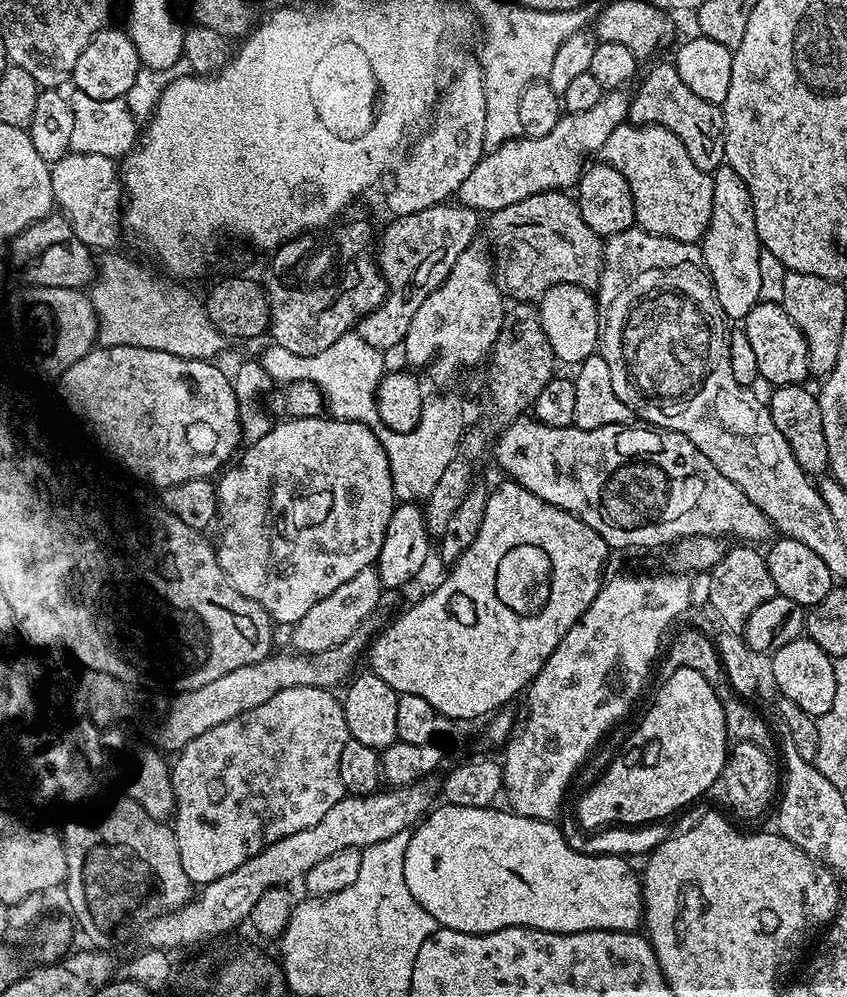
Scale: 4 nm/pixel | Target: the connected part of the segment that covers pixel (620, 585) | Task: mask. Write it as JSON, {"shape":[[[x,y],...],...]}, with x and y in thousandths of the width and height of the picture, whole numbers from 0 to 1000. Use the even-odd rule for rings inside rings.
{"shape":[[[779,574],[776,578],[727,578],[717,583],[710,589],[708,594],[701,600],[701,604],[687,616],[687,620],[678,629],[668,636],[668,640],[664,640],[664,644],[659,644],[659,648],[654,652],[654,656],[649,656],[649,660],[640,668],[640,672],[632,678],[627,686],[621,691],[621,699],[623,698],[623,715],[619,718],[619,727],[608,731],[607,737],[599,743],[600,755],[593,758],[595,768],[595,788],[594,793],[600,794],[599,809],[606,814],[610,814],[614,818],[621,820],[635,820],[636,822],[655,823],[656,813],[661,810],[661,805],[666,802],[666,797],[671,794],[671,785],[680,778],[680,773],[685,770],[685,765],[698,756],[704,750],[704,745],[731,724],[740,712],[741,706],[746,706],[751,702],[751,697],[760,690],[760,681],[765,678],[765,673],[770,670],[770,661],[778,659],[782,654],[782,646],[779,650],[779,641],[784,638],[784,633],[806,616],[812,610],[812,605],[817,602],[817,586],[808,578],[797,578],[793,574]]]}

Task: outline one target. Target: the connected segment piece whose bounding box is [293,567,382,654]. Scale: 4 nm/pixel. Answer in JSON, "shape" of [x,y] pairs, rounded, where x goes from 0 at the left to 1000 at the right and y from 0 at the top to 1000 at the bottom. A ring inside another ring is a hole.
{"shape":[[[443,569],[427,572],[394,596],[380,600],[348,627],[347,650],[351,655],[367,656],[371,654],[384,654],[391,650],[401,650],[410,642],[417,641],[420,633],[434,622],[434,617],[449,606],[449,594],[451,587],[449,577]]]}

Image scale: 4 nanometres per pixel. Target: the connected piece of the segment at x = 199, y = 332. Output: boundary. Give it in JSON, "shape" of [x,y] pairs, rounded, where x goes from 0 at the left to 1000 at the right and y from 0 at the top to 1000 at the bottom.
{"shape":[[[130,259],[125,263],[125,274],[116,278],[109,291],[110,306],[117,316],[120,314],[119,344],[124,348],[153,345],[190,350],[231,361],[254,360],[267,339],[248,319],[244,304],[215,286],[218,284],[187,275],[158,259]]]}

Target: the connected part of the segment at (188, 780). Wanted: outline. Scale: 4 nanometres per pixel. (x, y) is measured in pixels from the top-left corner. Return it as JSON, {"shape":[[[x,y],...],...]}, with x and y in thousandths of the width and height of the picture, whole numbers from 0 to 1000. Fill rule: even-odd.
{"shape":[[[347,688],[334,690],[319,700],[319,704],[309,704],[309,708],[300,708],[300,712],[281,716],[281,720],[272,720],[262,728],[253,728],[253,732],[243,732],[234,740],[229,740],[207,759],[202,767],[203,788],[208,797],[205,813],[205,834],[210,845],[210,855],[215,861],[215,871],[224,881],[228,889],[240,889],[281,873],[281,869],[289,867],[298,859],[303,859],[312,851],[335,841],[342,841],[345,837],[352,837],[354,832],[361,832],[375,824],[394,809],[394,804],[406,801],[409,795],[404,788],[404,776],[401,765],[404,764],[404,752],[409,752],[412,744],[409,716],[403,699],[396,693],[386,690],[372,690],[371,688]]]}

